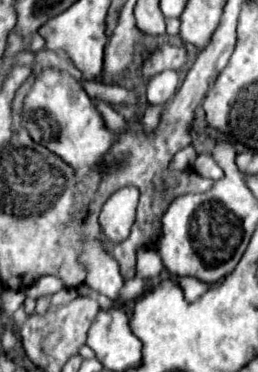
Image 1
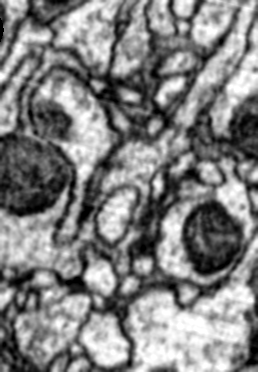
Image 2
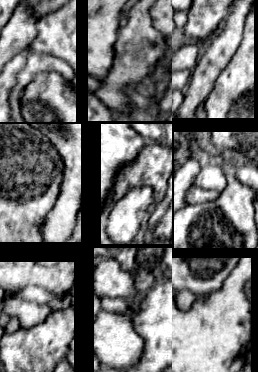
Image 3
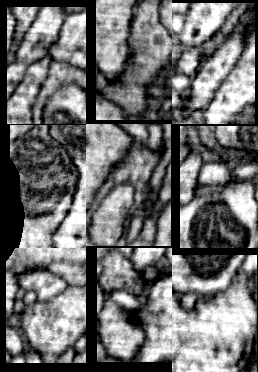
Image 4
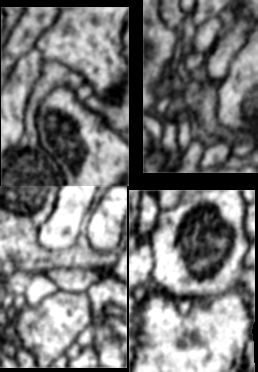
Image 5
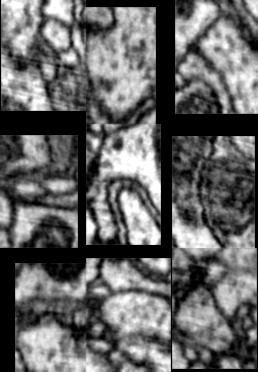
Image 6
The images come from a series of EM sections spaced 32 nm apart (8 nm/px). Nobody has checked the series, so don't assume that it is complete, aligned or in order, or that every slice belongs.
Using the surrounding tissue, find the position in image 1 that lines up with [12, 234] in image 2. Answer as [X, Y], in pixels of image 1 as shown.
[16, 242]

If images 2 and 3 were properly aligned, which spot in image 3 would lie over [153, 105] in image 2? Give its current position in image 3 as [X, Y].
[158, 108]

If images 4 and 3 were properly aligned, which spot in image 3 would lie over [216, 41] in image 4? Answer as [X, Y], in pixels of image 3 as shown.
[215, 30]

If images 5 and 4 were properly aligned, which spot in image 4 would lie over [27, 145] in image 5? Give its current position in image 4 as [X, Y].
[38, 134]

